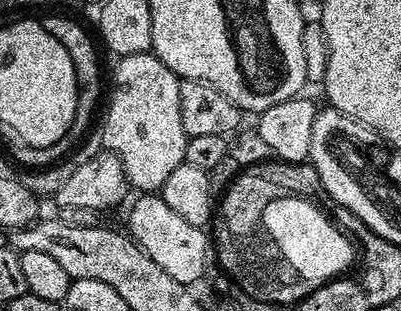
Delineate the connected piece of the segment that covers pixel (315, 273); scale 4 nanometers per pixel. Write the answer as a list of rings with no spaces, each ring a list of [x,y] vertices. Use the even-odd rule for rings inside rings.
[[[299,198],[277,201],[277,205],[269,205],[265,221],[269,221],[269,229],[273,237],[277,237],[280,249],[285,249],[287,258],[305,273],[305,277],[325,277],[331,281],[342,276],[348,270],[345,268],[355,261],[354,242],[348,241],[332,220],[310,201]]]

